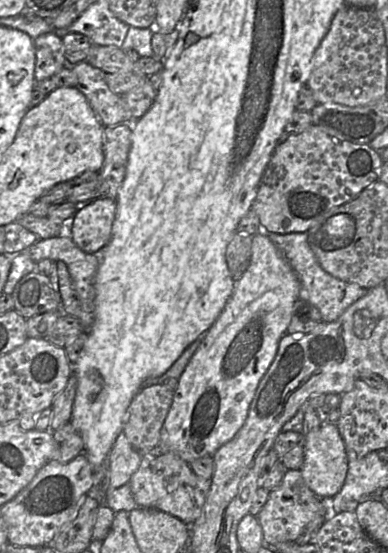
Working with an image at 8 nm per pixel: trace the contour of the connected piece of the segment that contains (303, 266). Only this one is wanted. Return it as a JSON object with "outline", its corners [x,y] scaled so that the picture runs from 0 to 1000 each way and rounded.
{"outline":[[[670,412],[665,421],[688,425],[742,472],[773,510],[771,539],[804,548],[827,566],[832,582],[858,582],[912,546],[941,535],[951,523],[918,512],[876,506],[840,492],[822,477],[794,439],[791,420],[716,423]]]}

